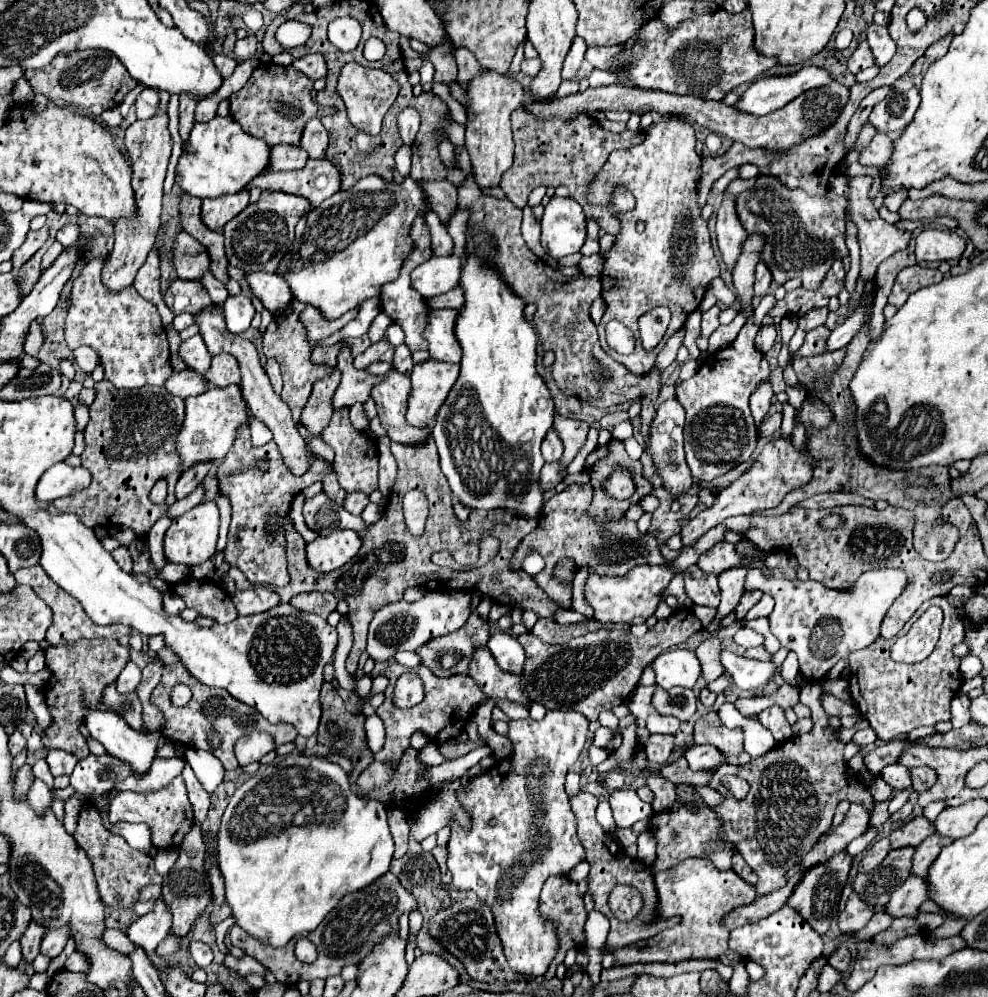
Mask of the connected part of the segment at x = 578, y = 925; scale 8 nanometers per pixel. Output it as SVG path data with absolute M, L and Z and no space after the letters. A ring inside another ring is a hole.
M569 875L549 877L541 891L541 903L545 903L545 915L557 917L557 933L559 933L559 953L551 963L549 971L543 979L553 979L557 965L563 961L565 953L571 949L585 947L585 919L587 911L583 905L583 895L577 891L577 881L569 879Z

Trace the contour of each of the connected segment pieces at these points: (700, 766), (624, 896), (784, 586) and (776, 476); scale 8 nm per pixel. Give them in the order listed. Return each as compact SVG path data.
M693 745L687 749L685 759L693 771L707 771L707 769L717 767L723 761L723 755L719 755L719 751L715 751L715 747Z
M619 885L613 889L609 897L609 905L619 921L627 921L627 919L633 919L641 911L643 901L641 901L639 891L627 885Z
M883 567L883 569L873 569L873 571L865 571L855 587L851 591L831 591L827 587L823 587L819 581L799 581L799 579L767 579L761 575L761 569L749 569L747 573L747 589L759 589L763 593L775 595L775 609L769 615L769 625L771 625L771 633L777 637L777 641L793 651L799 659L799 673L803 675L805 681L809 683L819 683L825 679L825 675L829 673L829 669L841 661L847 659L847 655L855 649L863 649L869 647L877 637L879 637L879 627L883 621L883 615L887 613L887 609L891 607L891 603L905 591L905 587L909 585L909 577L903 569L893 569L893 567Z
M775 439L775 441L767 443L765 449L755 459L755 463L737 481L733 481L727 489L723 489L715 497L715 501L709 509L703 509L695 519L689 519L685 523L685 527L681 531L683 545L693 545L703 533L707 533L711 527L723 523L727 517L777 507L789 491L807 483L807 479L811 479L811 455L807 455L807 451L799 453L793 447L791 439Z

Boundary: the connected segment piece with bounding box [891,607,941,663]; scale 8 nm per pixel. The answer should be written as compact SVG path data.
M929 607L909 629L907 635L901 635L893 647L891 647L891 657L895 661L905 661L905 663L917 663L927 659L931 655L937 637L939 637L939 619L935 617L935 609L939 607Z

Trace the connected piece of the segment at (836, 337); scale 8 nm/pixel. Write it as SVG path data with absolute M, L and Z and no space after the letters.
M859 307L859 311L855 311L855 315L851 319L847 319L835 331L831 331L831 335L827 337L825 353L845 347L851 341L851 335L855 335L855 331L859 331L859 327L863 327L863 319L865 319L865 307Z

